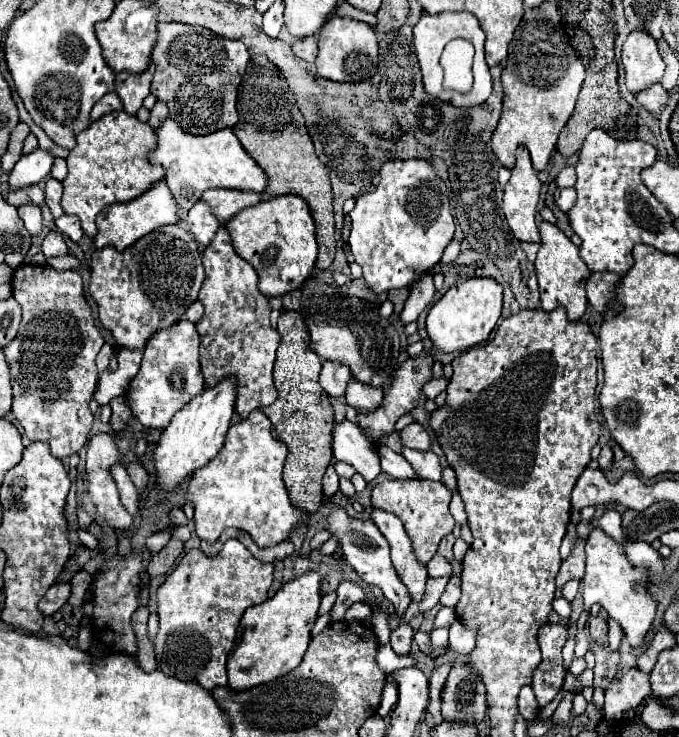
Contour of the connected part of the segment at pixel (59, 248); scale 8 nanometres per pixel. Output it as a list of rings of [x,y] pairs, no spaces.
[[[49,232],[43,240],[43,246],[41,246],[43,254],[47,258],[53,258],[53,256],[63,256],[67,254],[67,244],[65,244],[65,238],[59,234],[59,232]]]

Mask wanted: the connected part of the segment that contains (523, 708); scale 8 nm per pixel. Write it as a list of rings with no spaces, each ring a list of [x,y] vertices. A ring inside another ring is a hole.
[[[530,685],[524,686],[519,692],[518,708],[519,713],[527,721],[532,721],[537,718],[540,708]]]

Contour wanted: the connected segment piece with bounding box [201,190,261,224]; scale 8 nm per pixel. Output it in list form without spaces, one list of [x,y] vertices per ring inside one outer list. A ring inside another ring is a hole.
[[[207,190],[201,196],[201,202],[209,204],[221,224],[227,224],[235,214],[245,208],[259,204],[259,196],[251,196],[251,192],[223,192],[223,190]]]

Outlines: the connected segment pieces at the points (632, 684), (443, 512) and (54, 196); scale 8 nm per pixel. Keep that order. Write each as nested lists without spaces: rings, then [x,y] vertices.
[[[631,668],[621,680],[613,680],[605,690],[605,718],[621,720],[625,710],[631,710],[651,696],[649,674]]]
[[[421,478],[385,480],[373,488],[371,496],[371,504],[375,508],[383,508],[395,514],[403,522],[405,532],[413,544],[413,554],[421,566],[427,566],[427,562],[435,556],[441,538],[451,534],[455,528],[455,520],[449,512],[449,502],[451,502],[451,492],[441,482],[421,480]]]
[[[49,178],[47,182],[45,182],[45,198],[47,198],[47,206],[49,206],[49,210],[51,210],[51,214],[53,214],[53,218],[57,220],[59,216],[63,216],[63,210],[61,210],[61,196],[63,196],[63,186],[61,186],[61,182],[59,180],[53,180],[53,178]]]

